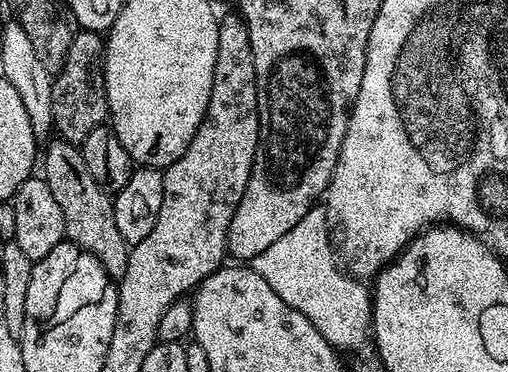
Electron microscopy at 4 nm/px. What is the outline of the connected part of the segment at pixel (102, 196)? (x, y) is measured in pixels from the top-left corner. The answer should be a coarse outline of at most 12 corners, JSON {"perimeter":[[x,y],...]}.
{"perimeter":[[49,141],[42,177],[64,237],[113,280],[130,243],[73,143]]}

